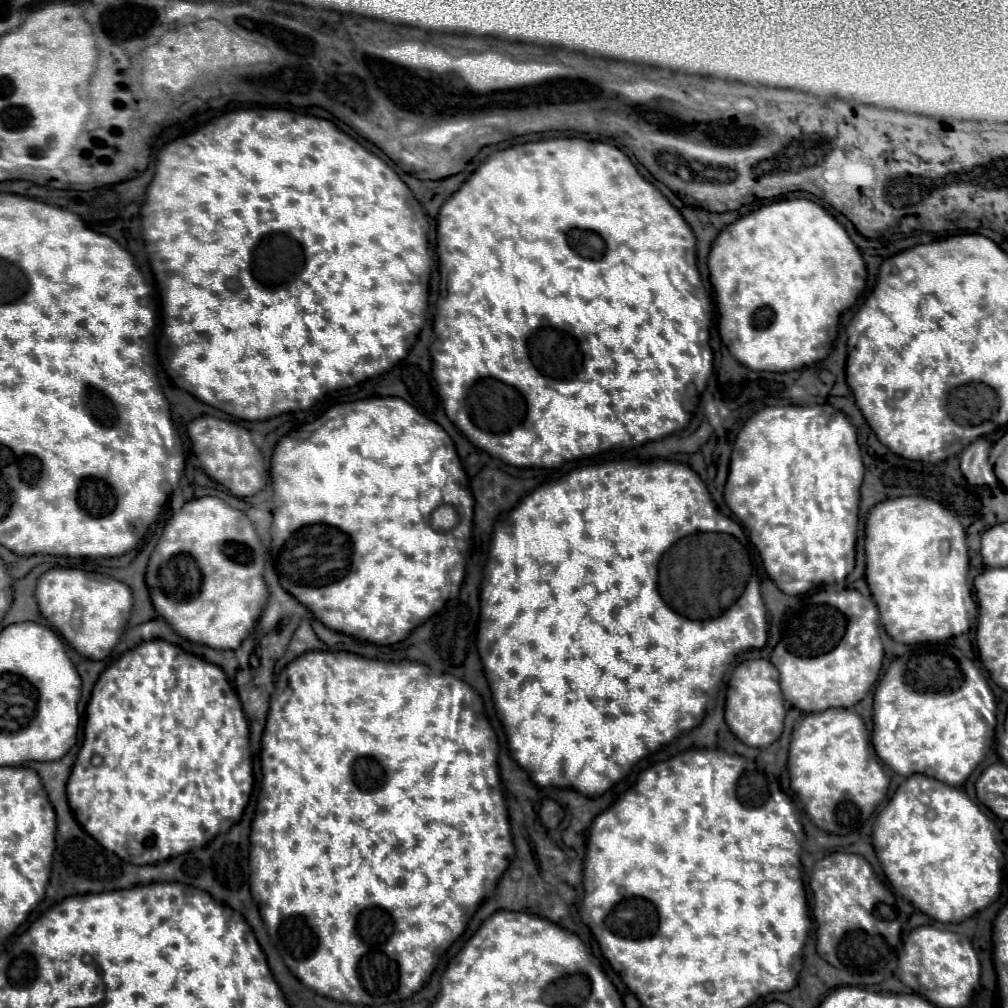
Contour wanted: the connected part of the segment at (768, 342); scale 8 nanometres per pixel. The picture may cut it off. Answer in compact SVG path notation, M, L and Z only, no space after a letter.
M781 198L726 226L714 240L710 256L719 334L728 352L750 370L790 372L828 358L838 334L838 320L866 284L864 260L846 230L820 204L806 198Z

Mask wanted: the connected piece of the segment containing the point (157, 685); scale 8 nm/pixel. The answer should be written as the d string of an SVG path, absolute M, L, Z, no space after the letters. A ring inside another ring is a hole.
M148 640L140 646L128 650L122 658L118 658L110 668L106 668L98 682L94 684L92 698L86 706L86 726L84 726L84 744L78 752L78 758L74 762L72 774L66 784L68 804L76 816L76 820L82 824L82 828L96 840L100 846L104 846L108 852L114 852L118 858L130 864L156 864L164 862L168 858L176 858L180 854L186 854L192 848L204 846L218 833L228 831L236 824L244 812L244 806L248 804L253 788L252 765L244 757L244 751L249 746L249 727L246 716L242 712L242 702L234 690L234 686L228 682L222 668L216 664L204 662L198 656L192 656L184 652L182 648L164 642L164 640ZM92 758L102 758L100 764L92 764Z

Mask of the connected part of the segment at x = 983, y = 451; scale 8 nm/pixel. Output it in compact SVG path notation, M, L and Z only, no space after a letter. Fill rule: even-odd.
M978 438L960 454L960 470L966 476L966 480L974 486L996 484L994 470L988 464L988 450L990 442L986 438Z

